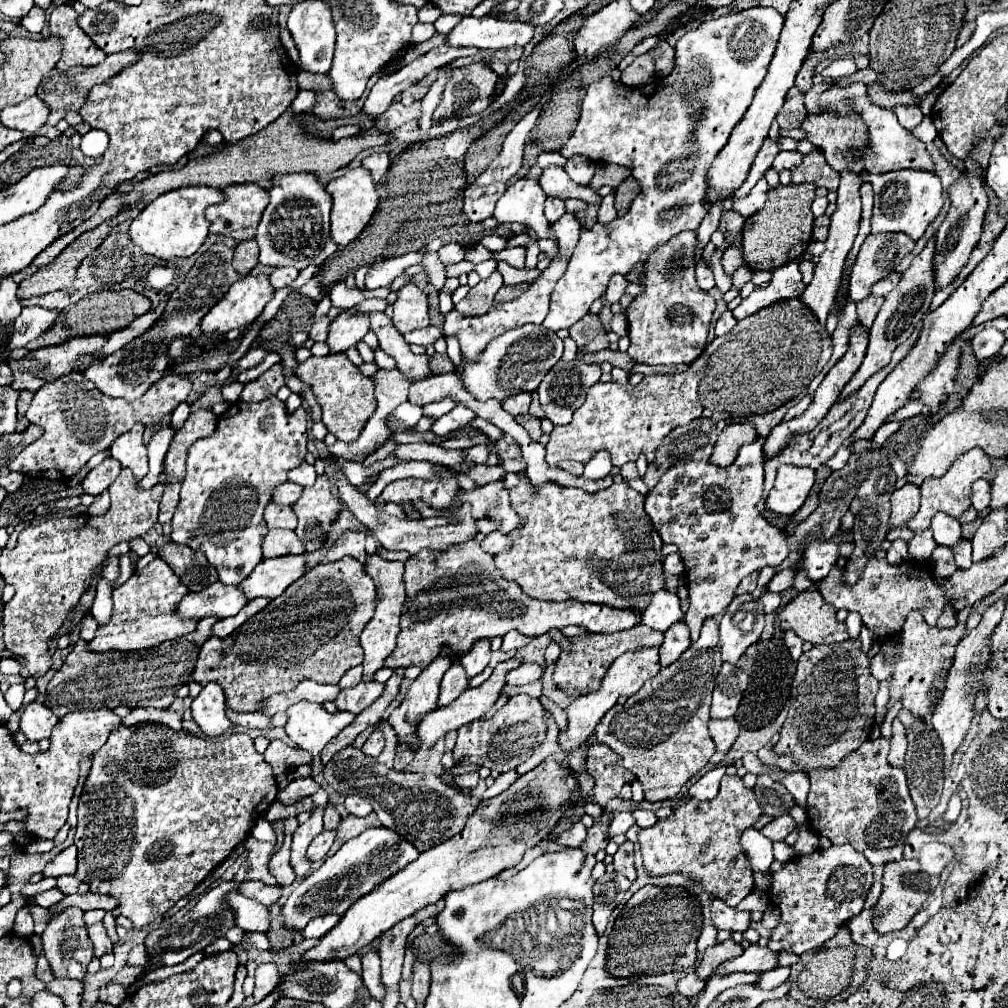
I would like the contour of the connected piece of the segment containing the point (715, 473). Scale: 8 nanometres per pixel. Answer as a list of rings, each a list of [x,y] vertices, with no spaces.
[[[759,437],[755,443],[743,445],[739,455],[729,467],[717,467],[711,463],[683,463],[669,467],[659,483],[647,493],[645,497],[645,511],[653,521],[653,527],[661,535],[663,543],[673,543],[679,549],[679,555],[685,565],[687,577],[687,591],[689,591],[689,609],[685,613],[685,625],[691,631],[691,641],[699,639],[699,629],[705,619],[715,617],[725,611],[725,607],[733,601],[733,591],[739,581],[763,567],[777,567],[789,553],[785,543],[785,531],[769,525],[761,513],[755,509],[757,501],[763,493],[763,443],[765,439]]]

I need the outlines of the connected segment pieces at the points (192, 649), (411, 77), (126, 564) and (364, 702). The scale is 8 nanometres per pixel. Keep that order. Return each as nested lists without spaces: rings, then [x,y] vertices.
[[[201,619],[193,633],[187,633],[179,639],[163,641],[159,647],[151,647],[149,651],[95,653],[87,651],[89,641],[79,639],[67,655],[63,667],[49,681],[45,705],[59,717],[79,709],[115,709],[117,705],[169,709],[177,697],[179,687],[189,681],[197,663],[199,647],[211,637],[211,627],[215,621],[217,619]]]
[[[439,45],[435,49],[431,49],[429,53],[417,57],[413,63],[401,67],[399,71],[395,71],[389,77],[381,77],[373,89],[367,95],[365,101],[365,113],[371,119],[379,119],[389,105],[393,103],[395,95],[405,91],[409,85],[417,83],[419,79],[423,79],[427,73],[431,73],[437,67],[443,67],[459,57],[467,57],[467,51],[473,51],[475,47],[447,47],[447,45]]]
[[[130,553],[121,556],[121,565],[119,565],[119,577],[113,581],[113,587],[123,585],[129,577],[133,575],[133,563],[130,559]]]
[[[359,683],[351,689],[341,689],[339,695],[335,697],[335,705],[339,711],[347,711],[357,715],[359,711],[363,711],[365,707],[369,707],[379,695],[383,693],[383,683]]]

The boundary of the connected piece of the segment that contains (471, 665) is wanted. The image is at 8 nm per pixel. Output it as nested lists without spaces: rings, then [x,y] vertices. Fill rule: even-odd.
[[[479,641],[479,643],[473,645],[473,649],[467,655],[463,655],[463,659],[459,659],[459,663],[463,665],[467,677],[475,677],[487,667],[489,657],[491,657],[489,645],[491,645],[489,641]]]

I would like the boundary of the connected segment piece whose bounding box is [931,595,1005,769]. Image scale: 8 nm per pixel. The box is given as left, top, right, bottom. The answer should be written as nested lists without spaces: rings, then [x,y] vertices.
[[[1001,595],[993,605],[989,605],[983,613],[983,619],[981,623],[967,635],[959,641],[957,645],[957,653],[955,653],[955,661],[953,661],[953,667],[949,671],[949,677],[947,677],[947,689],[943,693],[943,703],[939,703],[939,707],[933,711],[933,719],[931,719],[931,725],[933,729],[937,731],[941,743],[943,743],[943,753],[945,753],[945,769],[949,769],[951,765],[951,757],[955,753],[955,749],[959,747],[959,743],[963,741],[969,725],[971,725],[971,719],[973,719],[973,701],[975,701],[975,687],[977,687],[977,677],[975,673],[983,669],[983,665],[987,663],[989,659],[989,647],[987,647],[987,637],[993,633],[993,629],[997,627],[997,623],[1001,621],[1003,617],[1003,609],[1005,609],[1005,597]]]

